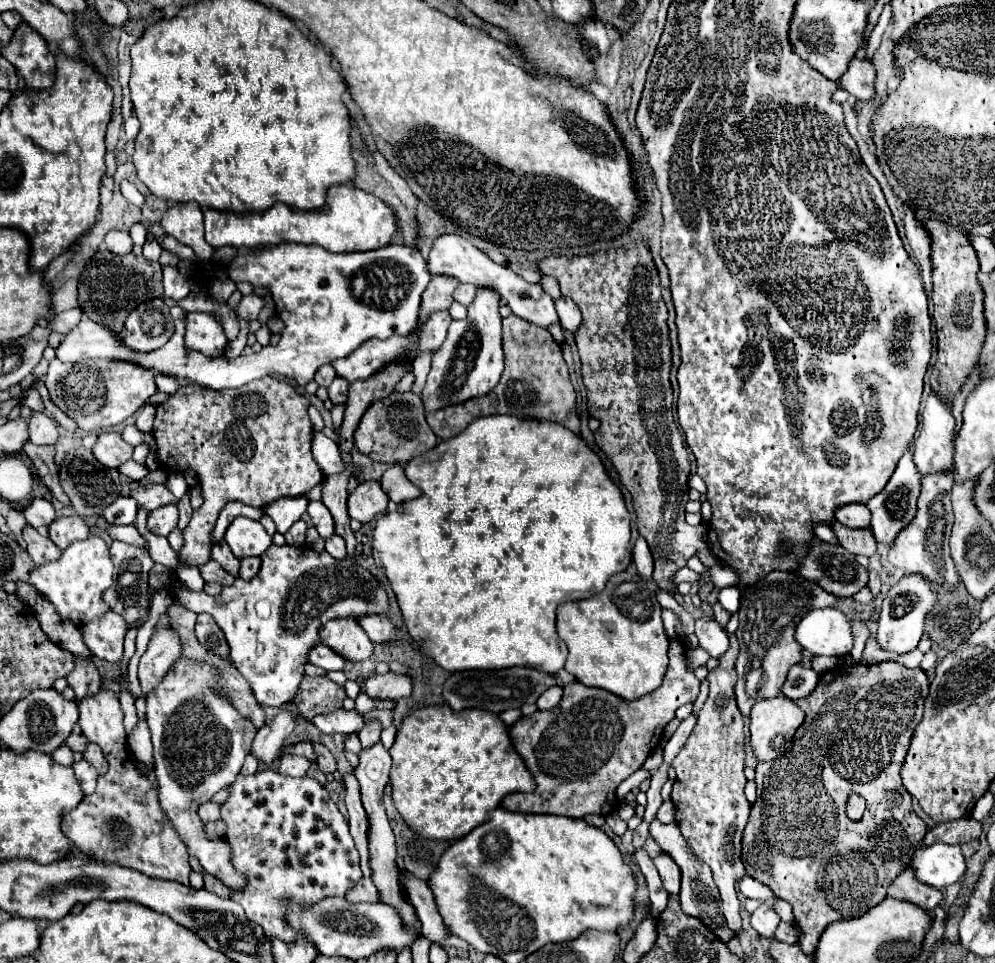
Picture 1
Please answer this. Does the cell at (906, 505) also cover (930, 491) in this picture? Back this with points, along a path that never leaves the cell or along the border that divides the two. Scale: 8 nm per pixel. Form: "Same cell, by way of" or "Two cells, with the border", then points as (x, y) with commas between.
Two cells, with the border (915, 516), (917, 511), (917, 500), (921, 491), (922, 477)

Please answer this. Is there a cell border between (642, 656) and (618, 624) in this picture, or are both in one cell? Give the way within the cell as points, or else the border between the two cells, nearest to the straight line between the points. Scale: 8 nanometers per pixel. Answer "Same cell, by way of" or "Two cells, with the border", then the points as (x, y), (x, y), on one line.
Same cell, by way of (641, 656)

